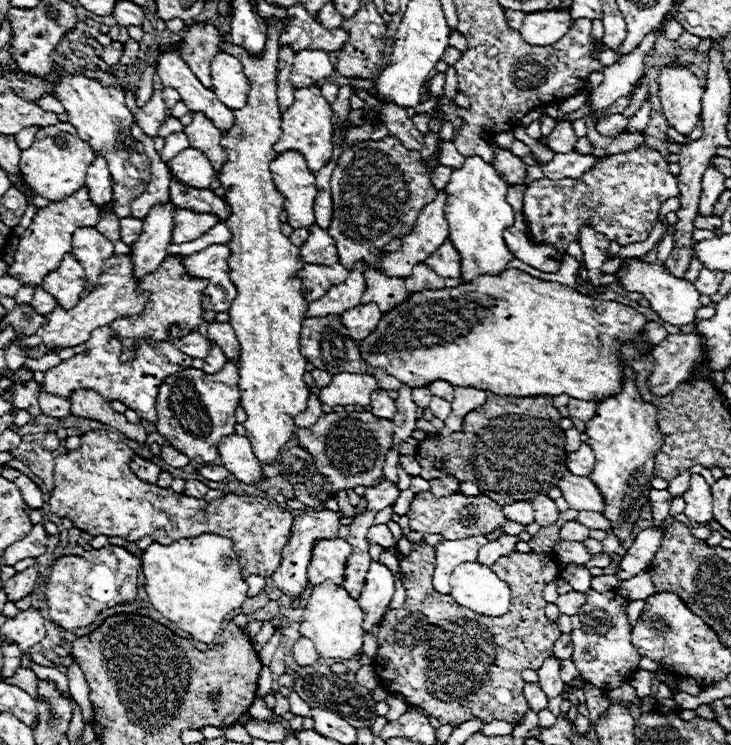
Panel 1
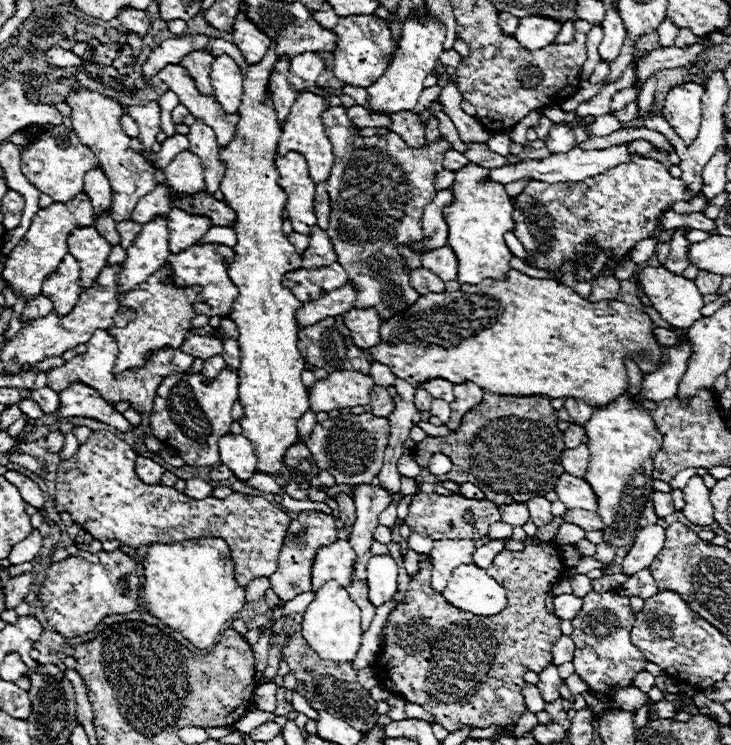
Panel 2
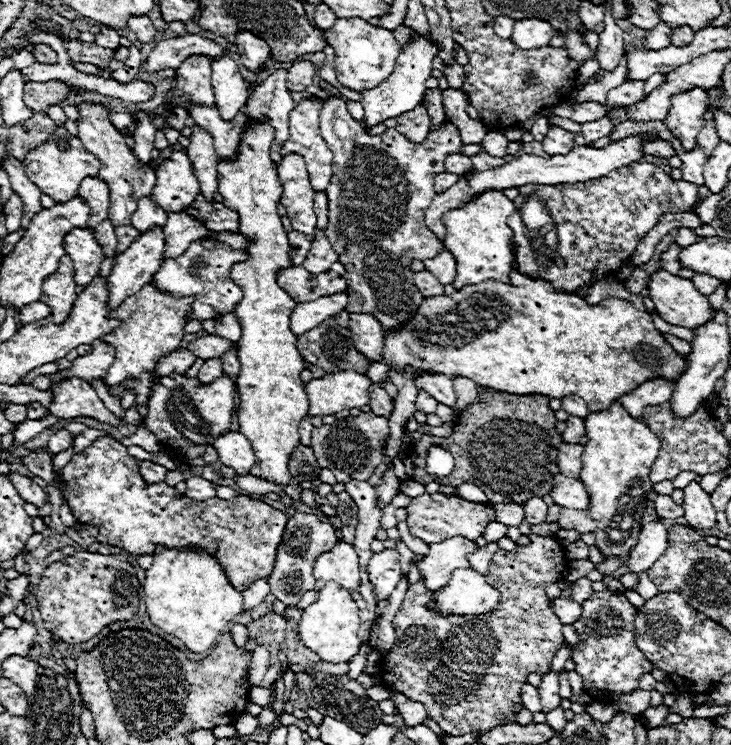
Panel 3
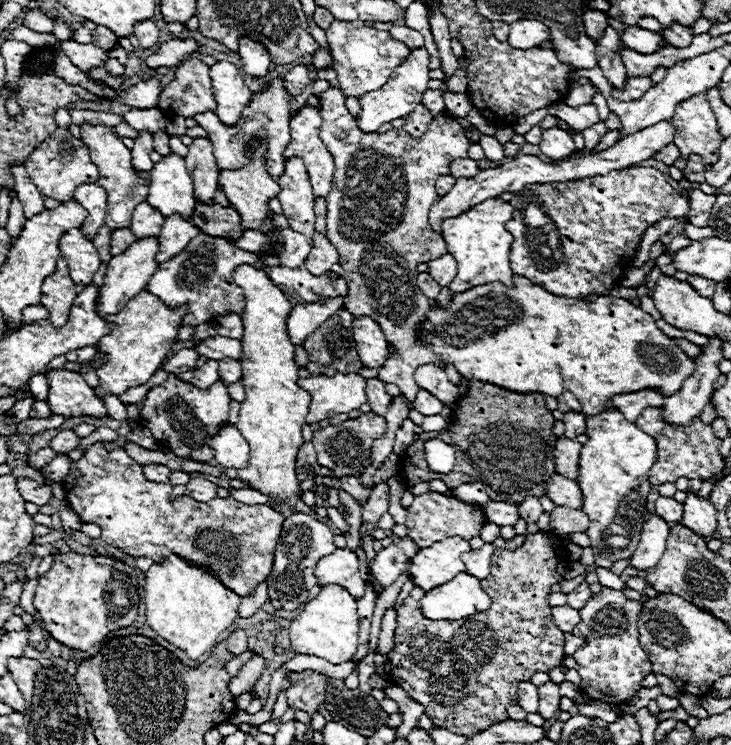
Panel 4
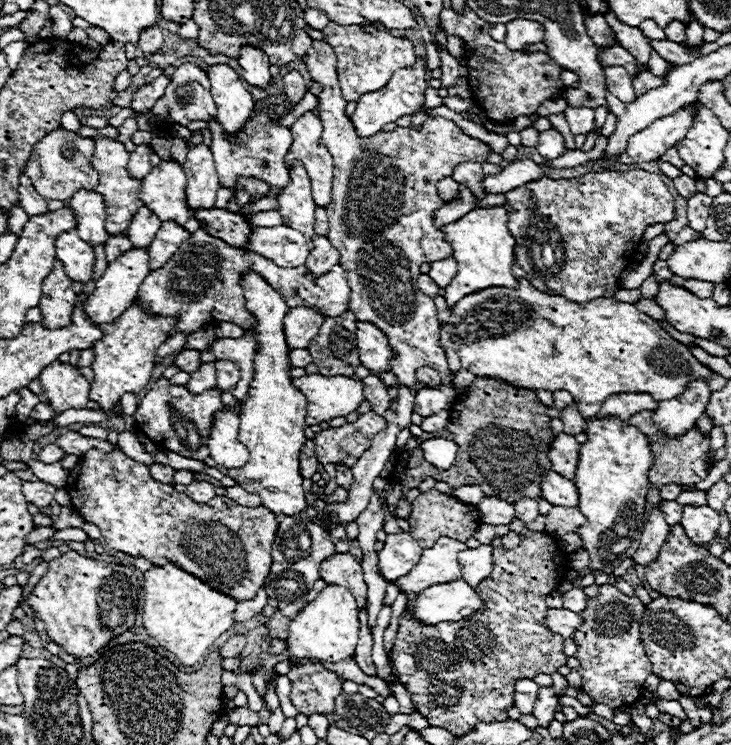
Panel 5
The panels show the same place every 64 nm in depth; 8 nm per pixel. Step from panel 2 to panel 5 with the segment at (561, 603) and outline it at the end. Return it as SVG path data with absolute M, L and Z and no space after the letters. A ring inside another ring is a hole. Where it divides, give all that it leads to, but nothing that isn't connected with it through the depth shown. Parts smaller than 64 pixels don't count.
M550 608L546 612L544 624L550 628L552 634L560 634L566 640L574 634L576 626L580 626L580 616L572 614L570 610L564 610L564 608Z

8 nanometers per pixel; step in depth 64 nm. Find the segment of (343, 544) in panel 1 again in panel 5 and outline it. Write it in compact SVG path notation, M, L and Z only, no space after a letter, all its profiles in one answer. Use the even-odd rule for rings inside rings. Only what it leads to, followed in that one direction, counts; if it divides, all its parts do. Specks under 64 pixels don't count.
M332 554L322 566L320 576L328 584L340 584L352 592L358 608L366 606L366 582L362 578L362 566L352 554Z

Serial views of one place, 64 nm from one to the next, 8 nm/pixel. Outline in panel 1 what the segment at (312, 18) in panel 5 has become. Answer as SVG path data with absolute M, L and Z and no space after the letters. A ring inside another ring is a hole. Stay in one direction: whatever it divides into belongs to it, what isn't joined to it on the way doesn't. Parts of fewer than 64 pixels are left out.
M324 4L322 10L316 14L316 20L318 20L324 28L338 28L344 18L336 12L336 8L334 8L332 4Z

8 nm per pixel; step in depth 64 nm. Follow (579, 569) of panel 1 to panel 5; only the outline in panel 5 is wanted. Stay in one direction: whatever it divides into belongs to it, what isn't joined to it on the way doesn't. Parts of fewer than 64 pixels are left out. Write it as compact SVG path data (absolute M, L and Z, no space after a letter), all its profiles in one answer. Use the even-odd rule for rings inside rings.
M572 588L572 590L564 592L562 600L564 600L564 608L572 610L572 612L582 612L584 606L586 606L586 602L588 602L582 588Z

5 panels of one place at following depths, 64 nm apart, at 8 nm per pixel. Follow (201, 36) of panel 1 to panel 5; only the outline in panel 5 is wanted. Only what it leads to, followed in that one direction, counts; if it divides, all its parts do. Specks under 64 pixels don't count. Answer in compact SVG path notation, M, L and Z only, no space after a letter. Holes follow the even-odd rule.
M182 64L176 68L170 86L162 94L162 98L150 108L152 114L158 116L158 132L170 132L174 124L188 126L192 120L216 120L216 104L210 94L210 80L208 74L198 64ZM212 106L212 110L210 110Z

